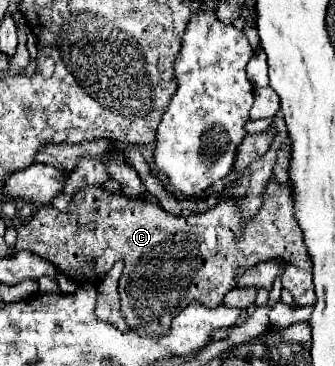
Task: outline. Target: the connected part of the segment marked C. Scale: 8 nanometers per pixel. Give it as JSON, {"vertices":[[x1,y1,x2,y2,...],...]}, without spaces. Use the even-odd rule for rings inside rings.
{"vertices":[[270,182,264,194,264,204,260,212,240,228,238,206,230,198,222,198,212,210,194,216,174,216,162,206,146,200,130,200,120,192,110,192,100,186,86,186,74,198,66,214,54,210,52,206,40,206,38,212,26,226,18,228,16,250,30,250,50,260,60,272,82,282,98,282,114,262,124,262,124,274,120,278,122,314,130,330,138,334,164,334,170,328,174,316,180,314,190,302,200,302,206,308,216,308,228,290,234,288,234,272,238,268,250,268,266,260,284,260,302,270,310,270,312,260,302,242,302,230,294,216,292,186]]}

